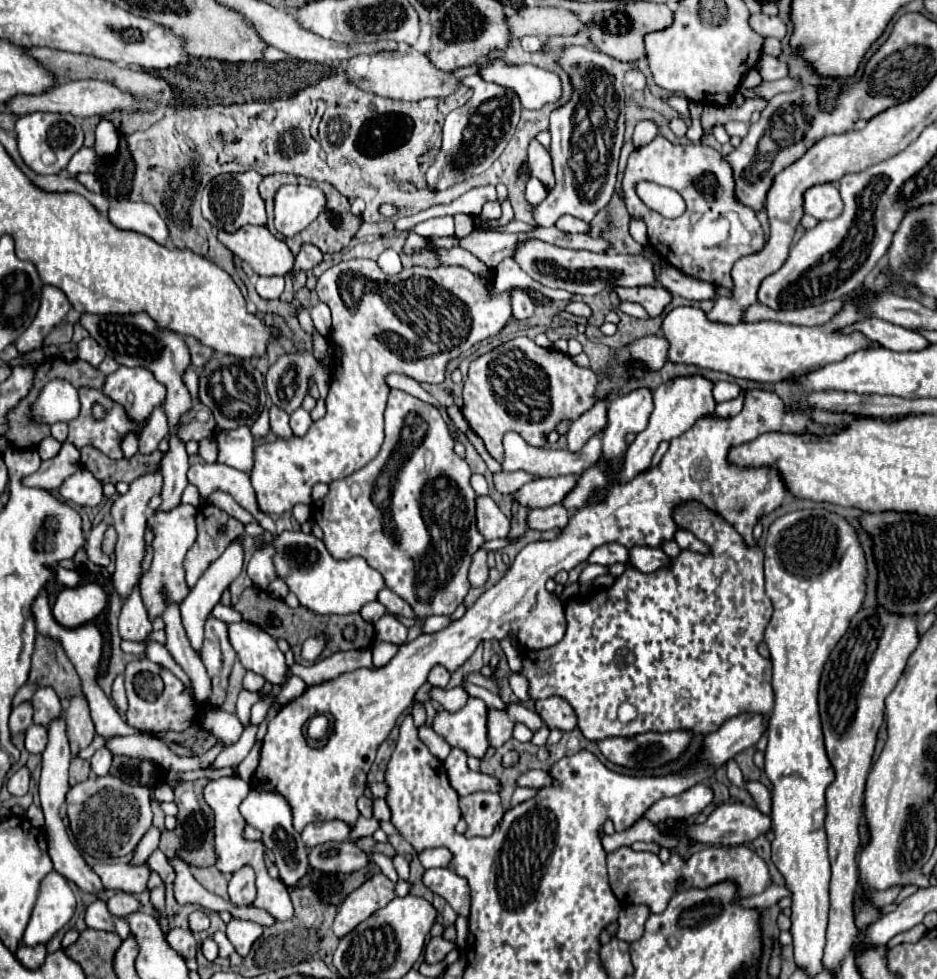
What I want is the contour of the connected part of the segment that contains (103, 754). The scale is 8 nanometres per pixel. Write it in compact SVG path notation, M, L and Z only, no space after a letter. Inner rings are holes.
M101 747L99 751L93 753L93 757L89 759L89 763L91 763L91 771L95 775L107 775L107 771L111 767L111 753L105 747Z

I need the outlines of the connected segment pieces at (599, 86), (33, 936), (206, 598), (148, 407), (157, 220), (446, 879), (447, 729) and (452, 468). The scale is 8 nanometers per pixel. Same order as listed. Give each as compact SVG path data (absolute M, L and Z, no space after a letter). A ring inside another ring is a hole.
M563 47L559 57L561 69L571 79L571 99L551 113L551 159L557 185L545 201L531 207L539 227L551 227L561 215L573 215L591 221L613 197L617 161L625 133L625 73L639 69L637 63L625 63L585 47ZM609 131L609 139L605 137Z
M51 871L45 875L39 887L39 897L33 907L31 919L23 933L25 945L47 943L75 911L75 895L63 875Z
M237 539L237 541L233 541L233 543L225 549L225 553L223 553L219 559L215 559L215 561L209 565L209 569L199 577L199 581L195 583L195 587L191 589L191 593L189 593L189 595L185 597L185 601L179 605L179 609L181 609L181 619L183 619L183 627L185 627L185 631L187 631L187 637L189 637L189 641L191 641L191 647L193 647L195 651L199 651L199 647L201 647L201 643L203 643L203 625L205 625L207 617L211 615L211 609L219 603L221 593L231 585L231 581L237 579L237 575L241 573L241 567L243 567L243 549L241 549L241 543L239 543L239 539Z
M119 367L107 375L103 393L121 403L135 421L145 421L165 399L165 387L145 367Z
M121 199L121 201L111 203L109 221L119 229L143 233L161 245L165 245L167 237L169 237L167 225L161 219L161 215L155 211L153 205L143 203L143 201Z
M427 869L423 873L423 883L433 893L441 895L459 915L469 915L469 885L463 877L455 875L451 869Z
M471 697L457 713L439 711L433 721L433 731L451 747L459 747L467 755L481 759L489 747L487 713L487 705L481 699Z
M391 389L385 411L385 441L379 455L349 477L333 481L329 493L313 503L311 513L321 525L325 547L335 559L363 557L369 567L383 575L385 585L413 607L419 619L451 615L463 603L469 591L467 567L471 555L485 541L475 527L475 491L469 485L471 469L465 459L453 453L453 443L437 407L401 389Z

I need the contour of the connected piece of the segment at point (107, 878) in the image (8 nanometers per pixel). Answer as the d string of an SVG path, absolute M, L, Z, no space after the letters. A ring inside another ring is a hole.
M99 863L99 865L93 865L93 871L101 877L103 889L107 891L117 889L133 895L147 891L147 879L151 875L151 869L147 863L139 867L131 867L127 863L115 863L115 865Z

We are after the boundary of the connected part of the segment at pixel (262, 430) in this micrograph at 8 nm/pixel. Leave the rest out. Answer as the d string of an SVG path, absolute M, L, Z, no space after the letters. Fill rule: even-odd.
M265 407L263 413L259 415L259 419L253 423L253 427L251 427L251 433L253 433L253 437L261 439L261 437L265 437L265 435L269 433L269 430L269 407Z

